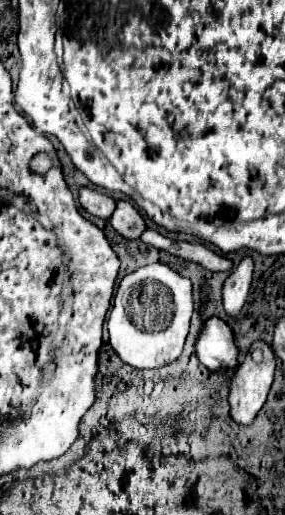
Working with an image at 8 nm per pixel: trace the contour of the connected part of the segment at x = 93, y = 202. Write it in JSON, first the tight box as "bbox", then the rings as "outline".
{"bbox":[79,187,115,219],"outline":[[[79,187],[79,203],[87,213],[101,219],[109,219],[115,209],[115,199],[111,199],[109,195],[101,195],[91,187]]]}

